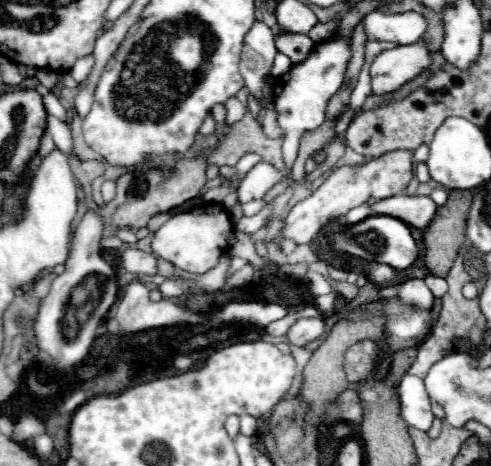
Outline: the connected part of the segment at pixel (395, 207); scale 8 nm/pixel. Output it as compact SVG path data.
M397 194L397 196L375 202L371 210L373 214L387 214L403 220L405 224L417 230L425 230L437 212L437 204L429 196Z

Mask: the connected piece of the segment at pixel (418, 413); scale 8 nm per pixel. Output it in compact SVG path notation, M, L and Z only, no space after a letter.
M405 374L399 382L399 400L401 400L401 416L409 426L415 426L419 430L429 430L433 422L431 402L427 396L427 390L423 386L423 380L411 374Z

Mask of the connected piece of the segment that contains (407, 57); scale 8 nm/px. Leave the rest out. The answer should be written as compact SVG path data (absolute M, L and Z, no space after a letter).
M423 40L381 52L371 64L373 94L383 96L399 90L431 66L431 56L433 50Z

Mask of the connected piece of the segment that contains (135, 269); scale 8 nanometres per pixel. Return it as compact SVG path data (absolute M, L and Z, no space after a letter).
M129 248L129 250L123 252L121 266L127 272L133 272L133 274L145 274L145 276L155 276L157 274L155 256L147 254L147 252L141 252L137 248Z

